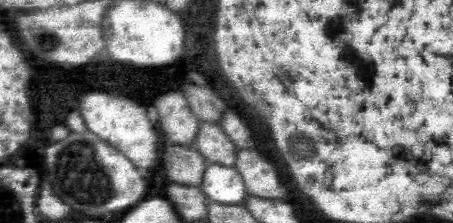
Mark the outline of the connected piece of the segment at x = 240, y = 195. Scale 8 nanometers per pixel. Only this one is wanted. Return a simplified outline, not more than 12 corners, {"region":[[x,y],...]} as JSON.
{"region":[[206,161],[199,188],[208,201],[242,205],[245,182],[235,166]]}

